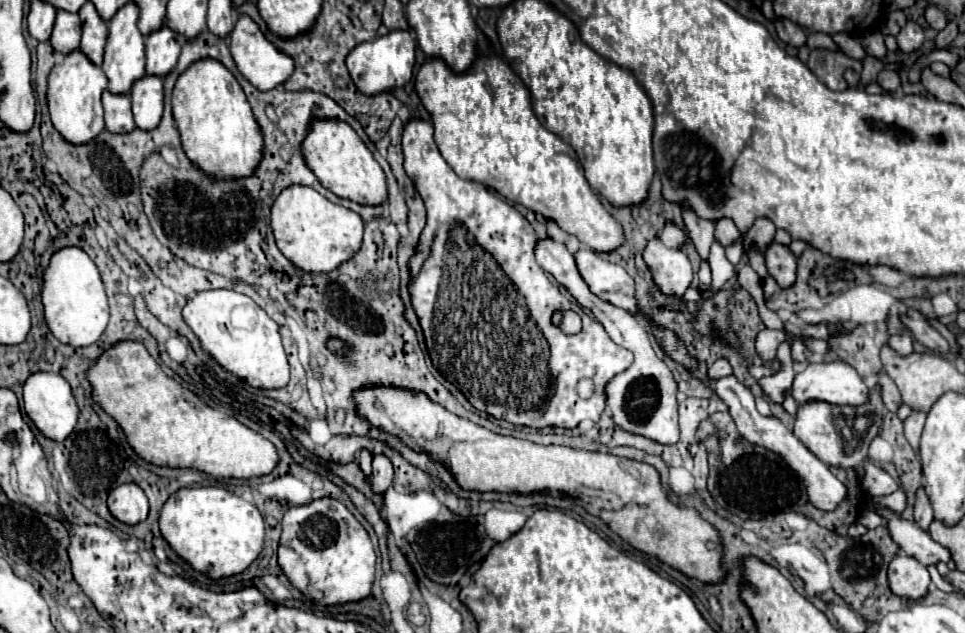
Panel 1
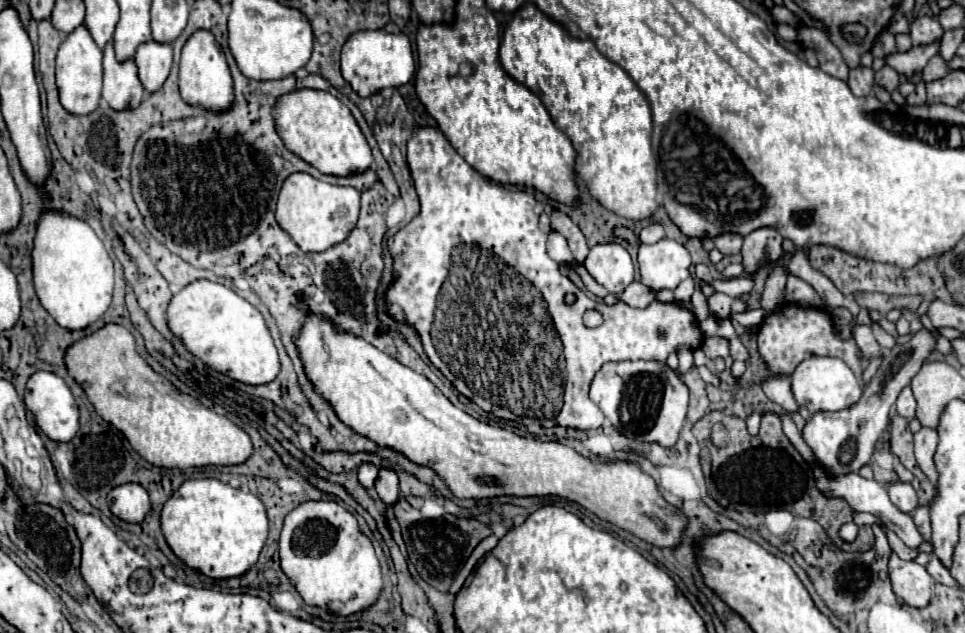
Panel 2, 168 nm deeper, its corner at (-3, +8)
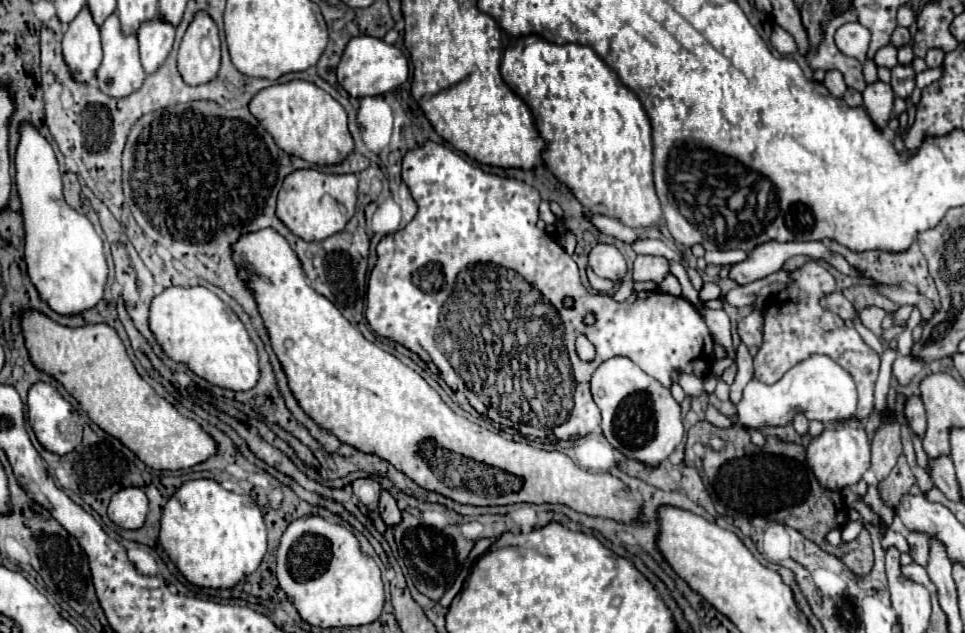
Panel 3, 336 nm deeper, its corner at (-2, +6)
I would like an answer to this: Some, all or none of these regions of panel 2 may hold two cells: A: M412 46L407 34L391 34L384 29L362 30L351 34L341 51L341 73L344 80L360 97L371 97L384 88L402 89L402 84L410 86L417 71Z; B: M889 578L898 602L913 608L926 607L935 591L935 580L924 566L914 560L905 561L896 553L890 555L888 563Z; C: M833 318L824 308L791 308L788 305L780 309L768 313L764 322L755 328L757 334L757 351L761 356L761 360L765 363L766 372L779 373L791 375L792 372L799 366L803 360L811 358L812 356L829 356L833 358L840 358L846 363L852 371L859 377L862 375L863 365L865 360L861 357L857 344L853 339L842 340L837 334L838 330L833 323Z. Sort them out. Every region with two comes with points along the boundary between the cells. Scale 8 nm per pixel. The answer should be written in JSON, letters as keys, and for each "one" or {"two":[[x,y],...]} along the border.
{"A":"one","B":"one","C":"one"}

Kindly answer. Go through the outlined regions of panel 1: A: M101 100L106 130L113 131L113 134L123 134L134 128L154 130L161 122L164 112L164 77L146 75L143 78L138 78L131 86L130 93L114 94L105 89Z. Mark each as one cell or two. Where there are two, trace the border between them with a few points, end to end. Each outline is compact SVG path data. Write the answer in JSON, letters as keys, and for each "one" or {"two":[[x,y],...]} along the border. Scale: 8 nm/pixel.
{"A":{"two":[[130,93],[131,110],[136,127]]}}

